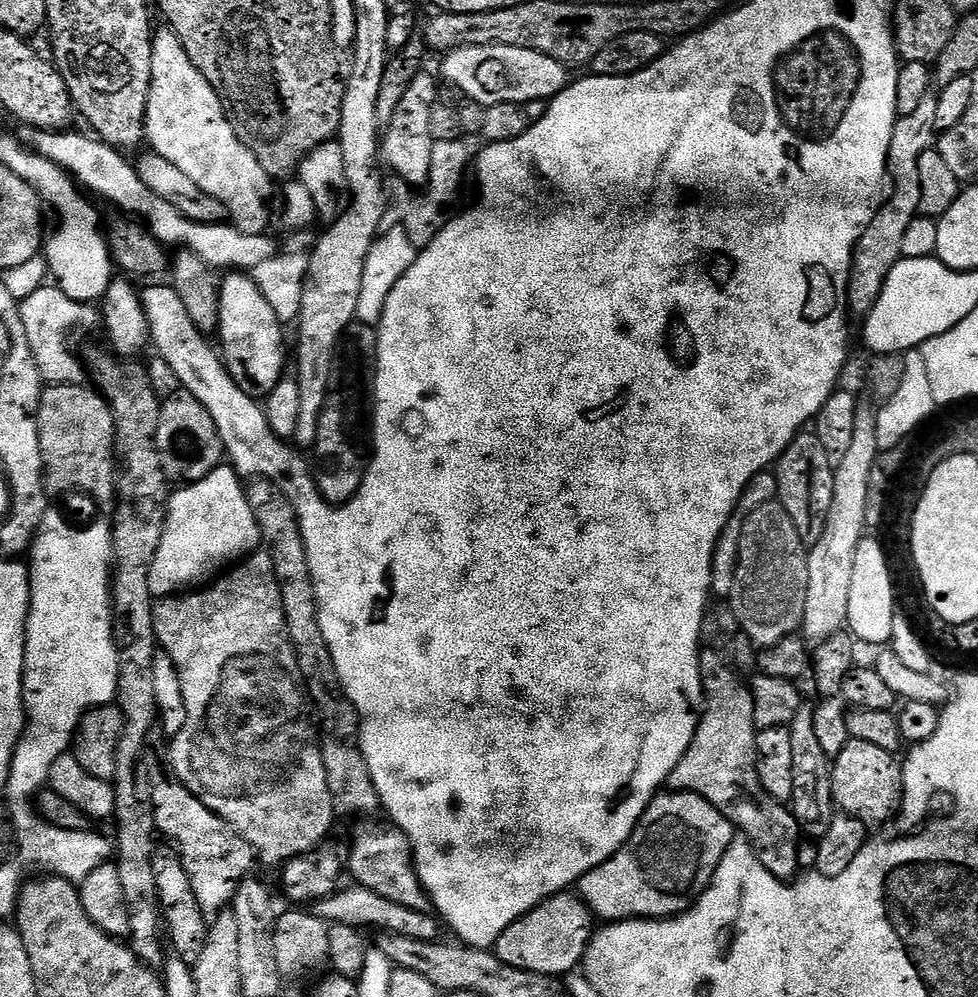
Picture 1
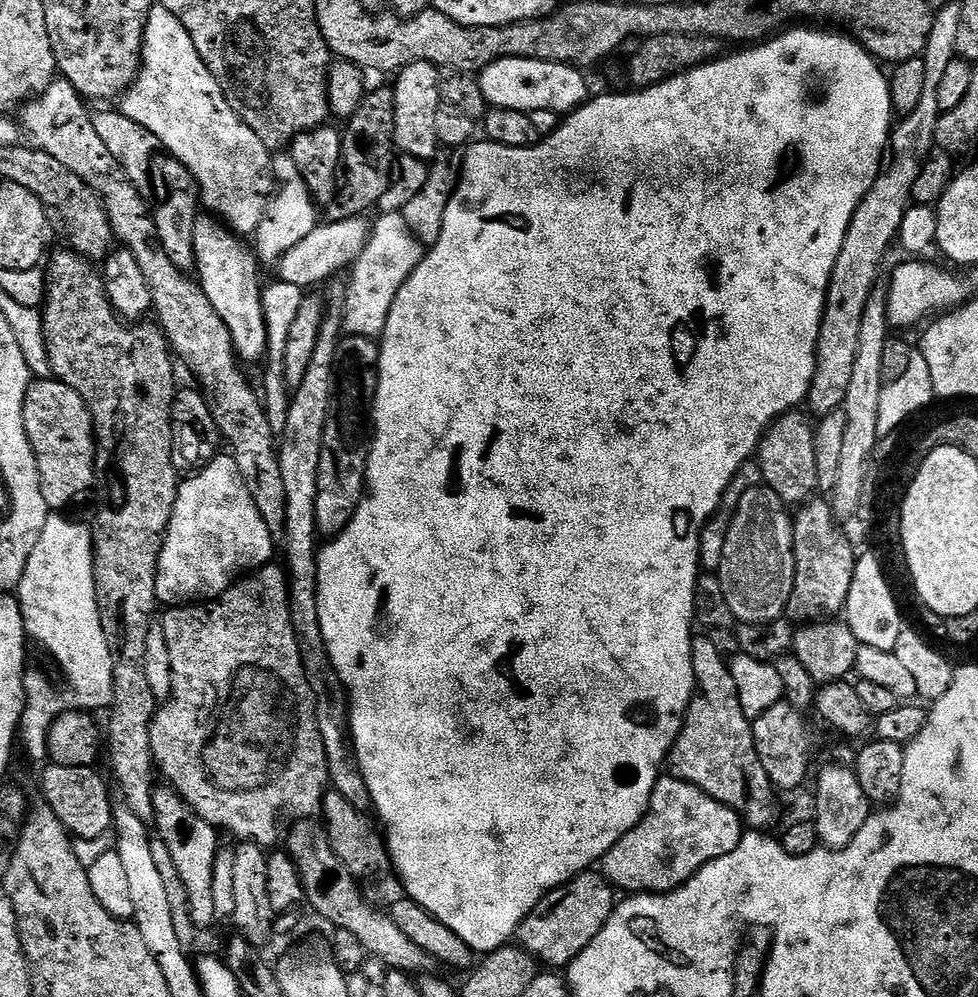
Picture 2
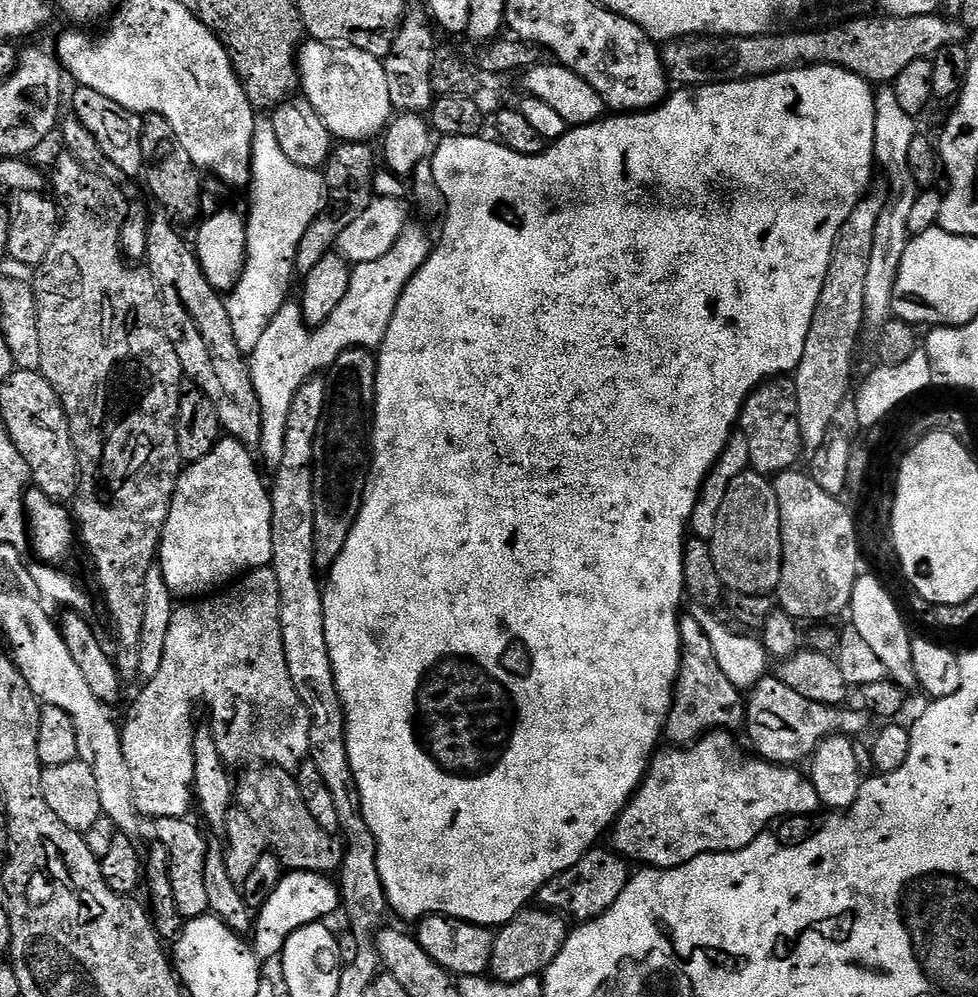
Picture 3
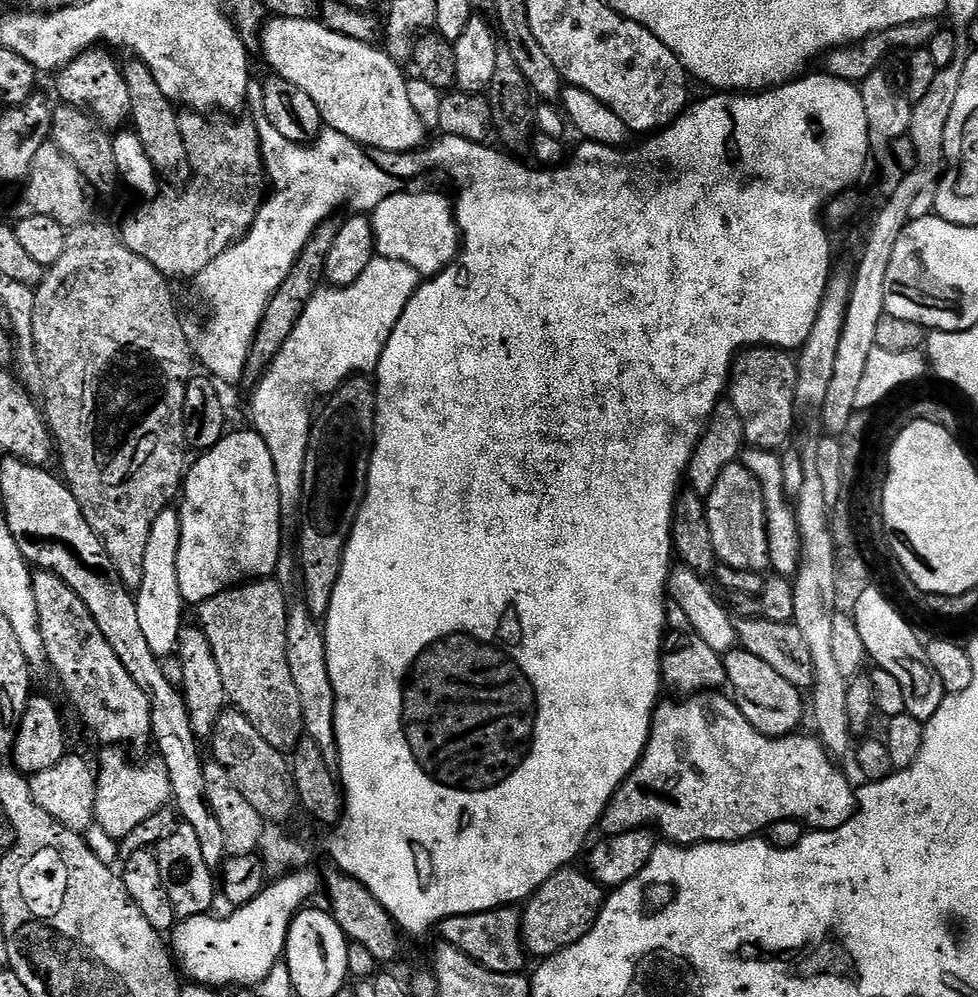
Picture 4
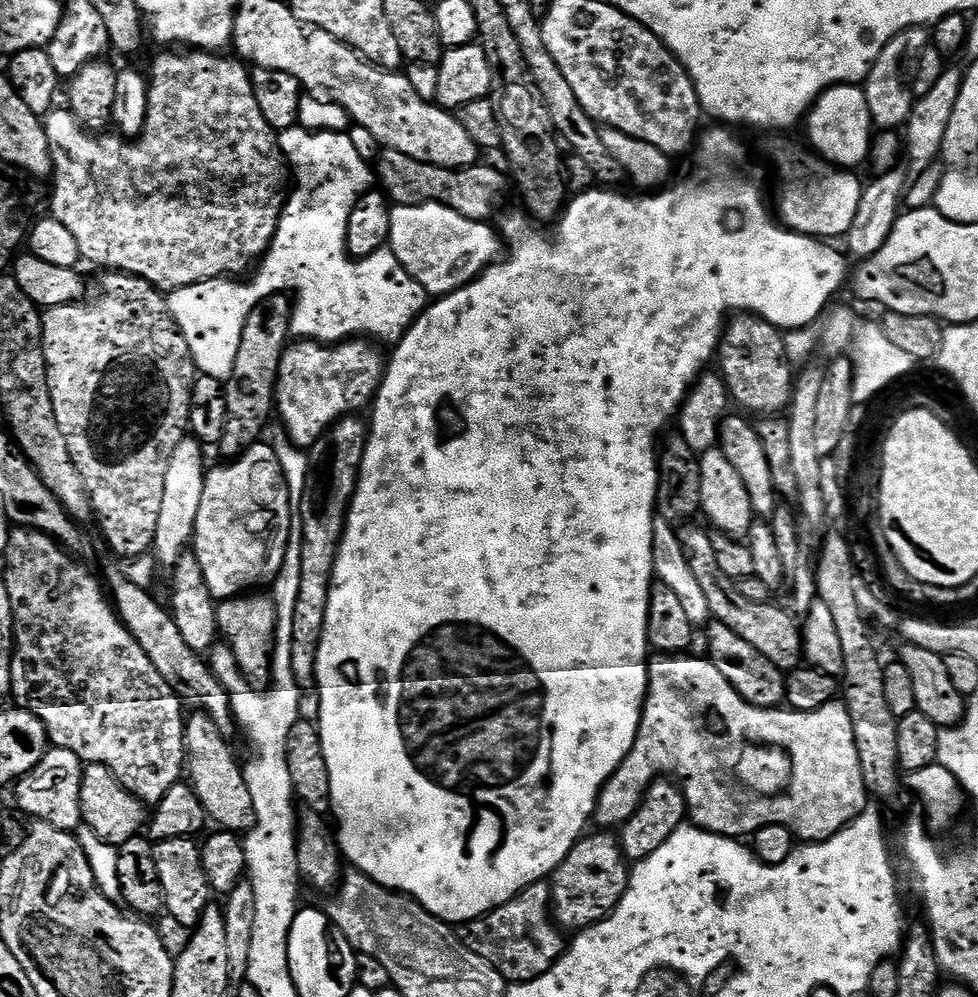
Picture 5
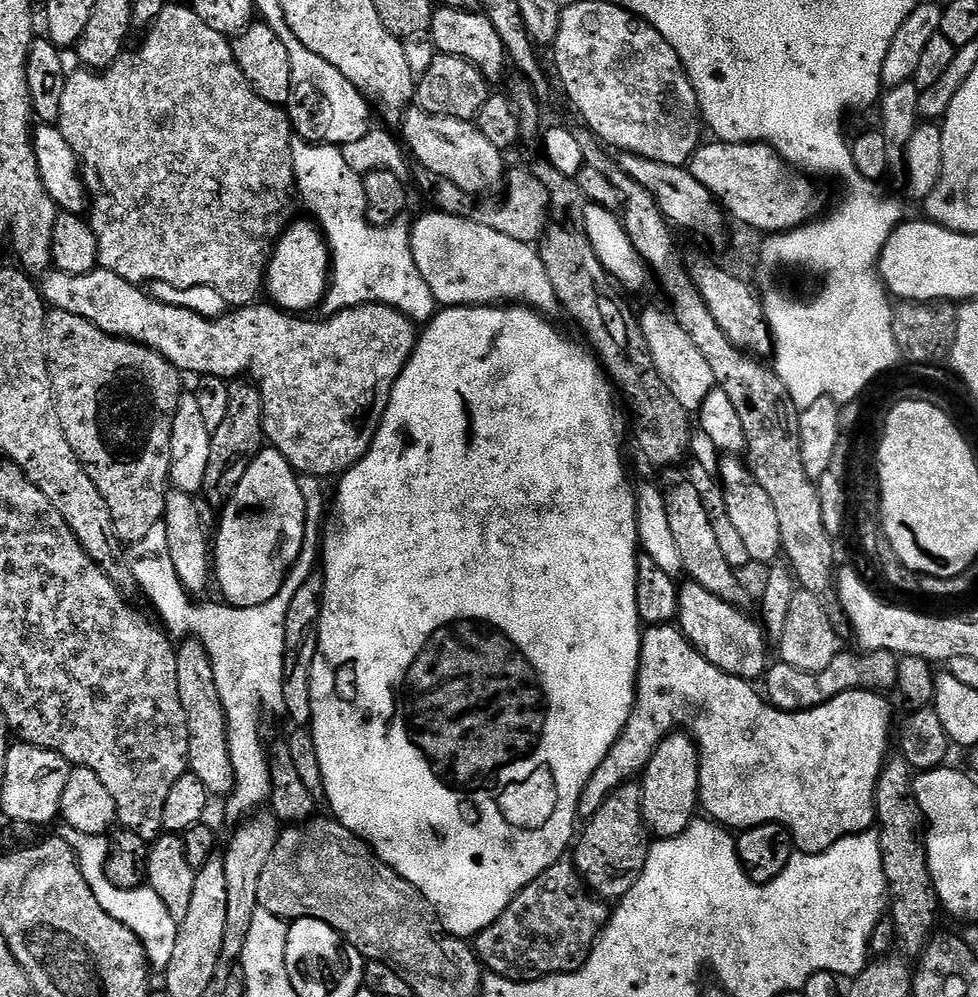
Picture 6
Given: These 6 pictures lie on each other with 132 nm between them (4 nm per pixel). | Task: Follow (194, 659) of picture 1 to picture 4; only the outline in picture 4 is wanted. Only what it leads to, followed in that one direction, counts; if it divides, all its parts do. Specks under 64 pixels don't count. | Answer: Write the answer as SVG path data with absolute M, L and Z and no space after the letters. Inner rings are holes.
M265 578L229 588L199 605L198 627L210 642L210 650L214 650L214 662L218 662L218 670L222 670L222 682L235 711L246 714L270 746L291 750L299 740L305 739L305 734L302 701L298 698L298 686L294 686L294 678L290 678L290 662L286 662L286 622L290 599L283 587L285 585L279 579ZM104 746L99 749L100 768L95 769L96 774L96 801L94 814L95 827L106 830L114 842L119 842L135 830L150 814L158 814L158 810L169 807L172 791L170 778L166 774L166 766L158 758L152 758L145 764L136 765L128 760L123 747Z

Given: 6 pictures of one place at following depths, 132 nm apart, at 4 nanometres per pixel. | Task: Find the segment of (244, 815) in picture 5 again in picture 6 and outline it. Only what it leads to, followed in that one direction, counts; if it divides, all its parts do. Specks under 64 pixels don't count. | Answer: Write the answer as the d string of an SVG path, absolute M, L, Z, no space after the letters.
M188 638L181 644L184 645L176 648L176 669L178 698L182 698L182 710L186 710L188 727L188 771L201 780L202 786L206 786L209 797L224 798L236 783L228 749L228 723L222 698L218 698L218 686L214 682L214 666L200 641Z

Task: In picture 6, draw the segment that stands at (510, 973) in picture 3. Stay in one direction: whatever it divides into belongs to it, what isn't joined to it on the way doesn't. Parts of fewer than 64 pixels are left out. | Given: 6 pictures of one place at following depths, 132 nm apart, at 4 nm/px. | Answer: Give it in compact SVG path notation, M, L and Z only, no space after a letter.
M626 783L610 793L602 802L602 810L598 810L598 814L594 814L594 818L587 821L583 828L574 844L576 869L584 883L601 900L618 902L632 889L634 882L638 882L648 861L650 833L642 814L639 783Z

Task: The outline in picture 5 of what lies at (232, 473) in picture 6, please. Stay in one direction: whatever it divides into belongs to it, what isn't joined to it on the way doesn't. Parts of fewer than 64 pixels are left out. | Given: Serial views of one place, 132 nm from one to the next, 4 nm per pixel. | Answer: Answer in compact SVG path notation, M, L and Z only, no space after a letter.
M284 294L266 297L260 304L254 306L253 312L246 320L233 373L224 386L226 430L222 430L222 438L218 445L218 451L224 458L240 456L250 446L261 443L263 436L260 435L263 434L268 419L271 416L273 419L280 359L290 343L292 305L293 301Z

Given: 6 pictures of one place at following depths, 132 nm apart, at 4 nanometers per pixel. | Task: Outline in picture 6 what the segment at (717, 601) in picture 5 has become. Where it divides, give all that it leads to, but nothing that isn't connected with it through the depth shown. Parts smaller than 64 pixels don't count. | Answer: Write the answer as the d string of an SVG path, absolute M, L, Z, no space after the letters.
M679 467L667 469L663 476L662 491L666 498L666 514L678 551L682 553L682 566L687 579L710 590L710 594L718 594L718 598L726 602L744 606L748 600L748 592L736 577L739 576L737 569L732 568L722 554L722 545L714 534L714 526L710 526L710 514L706 514L706 506L702 506L702 498L698 498L694 482L690 482L687 471Z

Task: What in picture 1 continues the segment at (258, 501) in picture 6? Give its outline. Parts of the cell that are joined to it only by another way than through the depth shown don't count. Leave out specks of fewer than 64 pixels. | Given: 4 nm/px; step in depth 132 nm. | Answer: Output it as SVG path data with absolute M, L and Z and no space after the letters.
M231 466L218 467L210 474L206 474L206 478L177 487L171 493L168 516L164 519L162 542L158 542L158 554L154 554L154 562L148 575L150 594L153 598L167 598L199 589L207 585L217 574L235 565L241 558L257 551L261 544L258 522L254 522L254 510L250 510L248 493L242 483L242 477Z

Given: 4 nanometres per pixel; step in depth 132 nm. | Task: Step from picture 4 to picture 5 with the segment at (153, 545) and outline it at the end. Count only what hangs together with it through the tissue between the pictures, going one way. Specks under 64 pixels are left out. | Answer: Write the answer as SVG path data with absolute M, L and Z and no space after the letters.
M188 434L182 442L178 442L178 450L174 450L174 458L170 458L170 466L166 470L166 490L162 494L162 514L158 514L158 530L156 531L155 555L159 563L166 569L175 568L180 557L193 543L196 534L198 506L202 506L202 490L204 489L205 445L195 436Z

